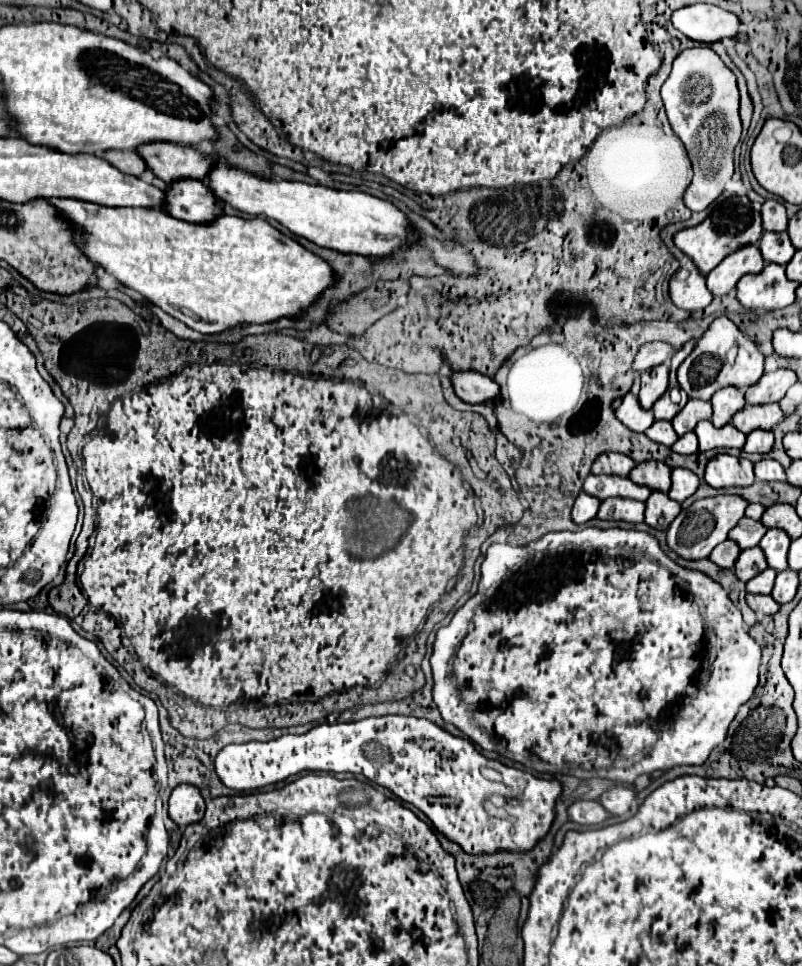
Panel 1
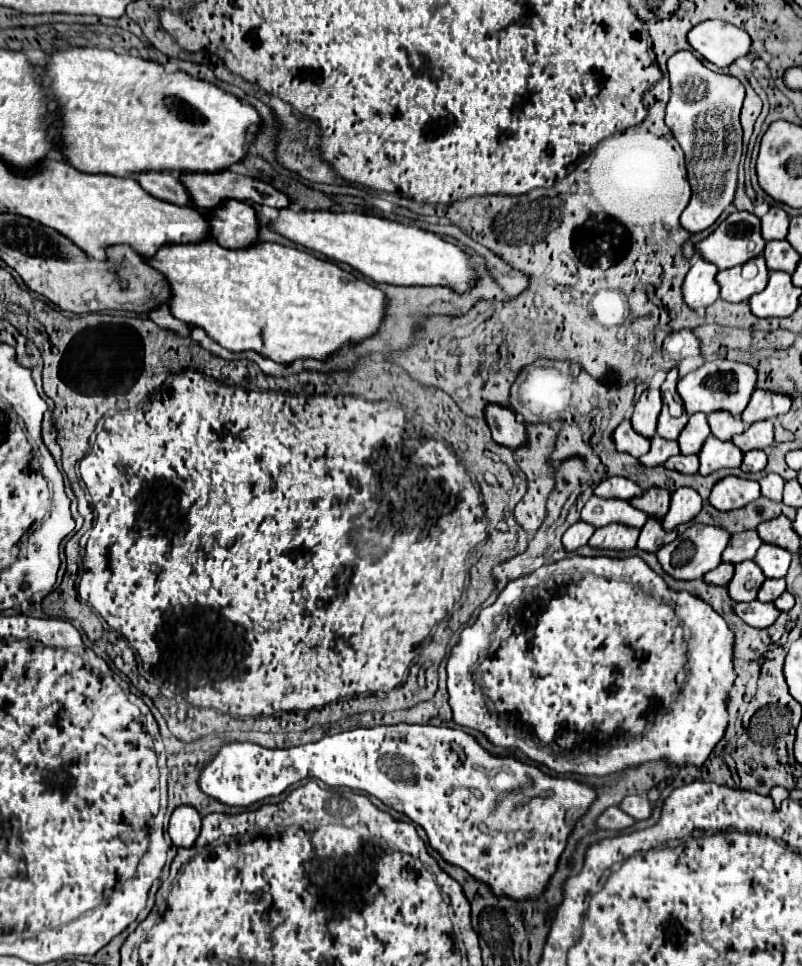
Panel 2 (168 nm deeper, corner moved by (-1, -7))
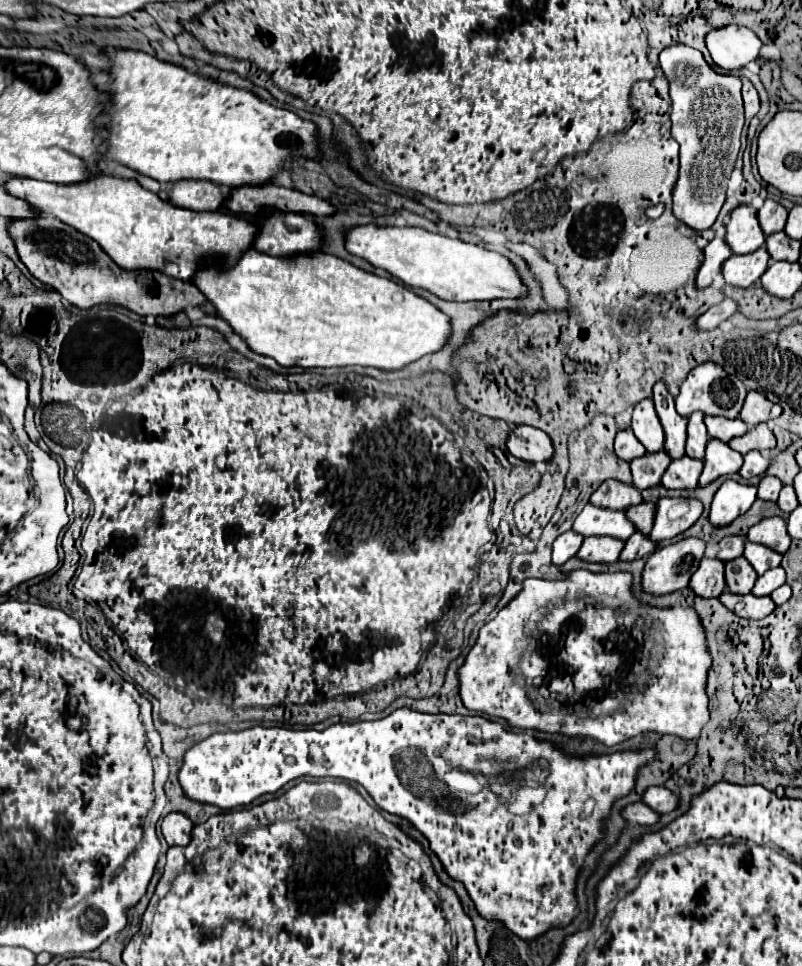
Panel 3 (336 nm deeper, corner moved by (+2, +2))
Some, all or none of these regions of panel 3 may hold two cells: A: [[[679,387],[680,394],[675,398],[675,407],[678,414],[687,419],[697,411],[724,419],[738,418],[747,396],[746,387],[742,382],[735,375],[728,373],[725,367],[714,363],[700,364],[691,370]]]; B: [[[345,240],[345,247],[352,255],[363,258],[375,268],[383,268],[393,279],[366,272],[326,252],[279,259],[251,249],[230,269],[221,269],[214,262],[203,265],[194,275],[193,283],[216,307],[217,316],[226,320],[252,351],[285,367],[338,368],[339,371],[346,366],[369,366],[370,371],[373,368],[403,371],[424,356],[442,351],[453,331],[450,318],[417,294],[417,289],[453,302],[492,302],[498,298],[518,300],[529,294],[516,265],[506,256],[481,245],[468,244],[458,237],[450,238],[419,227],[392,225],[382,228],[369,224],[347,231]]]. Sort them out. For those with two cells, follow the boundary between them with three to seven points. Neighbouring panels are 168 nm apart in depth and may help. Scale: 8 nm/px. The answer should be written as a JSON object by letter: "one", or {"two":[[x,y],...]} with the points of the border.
{"A":"one","B":{"two":[[393,279],[404,284],[415,290]]}}

